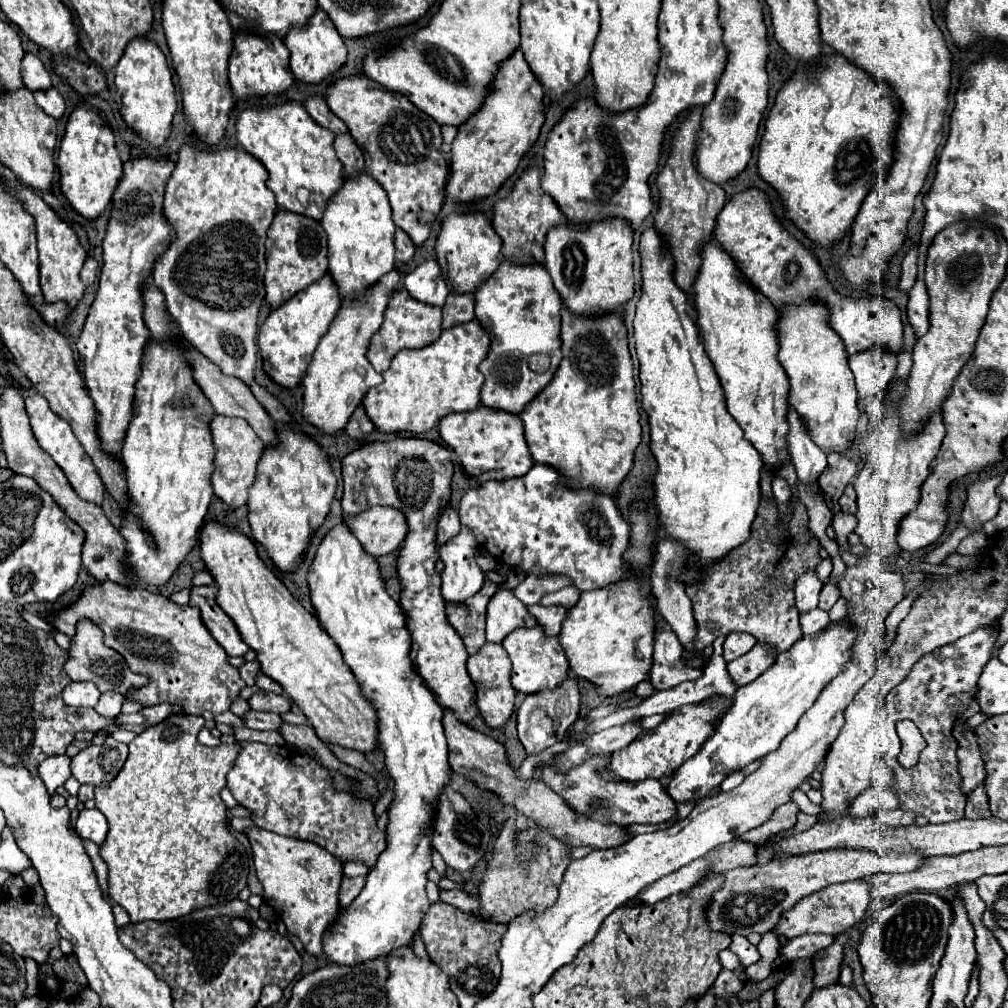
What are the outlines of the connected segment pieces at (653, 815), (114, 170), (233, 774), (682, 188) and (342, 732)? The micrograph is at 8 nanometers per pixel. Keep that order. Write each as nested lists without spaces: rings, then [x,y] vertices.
[[[593,756],[585,760],[585,764],[573,766],[565,776],[557,774],[549,766],[543,766],[541,780],[549,788],[555,788],[555,794],[567,800],[567,804],[571,804],[575,812],[591,816],[593,820],[603,820],[607,824],[623,824],[623,826],[661,824],[661,822],[677,820],[677,806],[659,780],[643,780],[629,784],[629,782],[605,782],[603,778],[599,778],[597,768],[607,764],[607,760],[609,756]]]
[[[77,106],[67,120],[67,130],[59,148],[59,186],[69,206],[83,218],[95,220],[103,214],[111,196],[119,184],[123,174],[121,158],[115,150],[113,130],[103,122],[97,110],[89,110],[87,106]]]
[[[239,742],[241,752],[235,760],[233,770],[227,774],[227,788],[239,806],[251,812],[251,820],[255,826],[277,832],[281,836],[291,836],[299,840],[309,840],[335,854],[341,862],[361,862],[369,870],[373,870],[379,854],[387,848],[385,830],[379,830],[375,818],[375,804],[371,800],[355,800],[349,792],[337,792],[331,788],[331,774],[309,756],[303,756],[287,746],[267,746],[261,742]]]
[[[693,108],[689,118],[681,122],[675,140],[673,150],[663,166],[661,174],[657,176],[657,186],[661,192],[659,210],[655,214],[655,230],[663,238],[665,250],[673,258],[673,280],[675,284],[693,298],[693,282],[697,278],[697,272],[701,268],[701,250],[709,242],[713,228],[715,228],[715,216],[725,206],[725,192],[721,186],[705,180],[699,176],[693,164],[695,156],[695,134],[701,126],[701,108]]]
[[[211,518],[201,526],[199,548],[201,548],[201,560],[219,588],[217,604],[235,622],[241,640],[249,644],[251,650],[257,652],[257,662],[261,664],[261,672],[267,674],[277,684],[281,684],[285,696],[289,696],[301,708],[301,712],[307,716],[309,724],[315,728],[317,736],[323,742],[339,744],[359,752],[373,750],[377,744],[375,708],[367,704],[367,700],[363,700],[359,684],[355,682],[355,676],[343,662],[343,656],[335,646],[335,642],[329,640],[329,634],[319,626],[317,618],[309,614],[297,598],[293,598],[293,594],[275,576],[275,572],[261,560],[253,540],[245,536],[241,530],[225,526]]]

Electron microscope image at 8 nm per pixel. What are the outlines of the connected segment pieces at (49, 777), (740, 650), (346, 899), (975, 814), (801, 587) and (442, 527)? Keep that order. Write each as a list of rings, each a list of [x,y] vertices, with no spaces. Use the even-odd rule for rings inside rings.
[[[53,756],[49,760],[43,760],[43,764],[39,764],[39,776],[45,782],[49,794],[53,794],[59,786],[63,786],[67,782],[67,778],[71,776],[71,758],[69,756]]]
[[[733,632],[725,638],[725,644],[723,644],[723,658],[727,662],[747,654],[753,646],[757,644],[757,640],[751,636],[751,634],[745,634],[745,632]]]
[[[365,876],[343,878],[341,880],[341,888],[339,888],[339,906],[345,908],[347,904],[351,904],[357,898],[357,894],[361,892],[363,886],[365,886]]]
[[[981,784],[979,788],[975,788],[971,792],[971,796],[967,798],[967,808],[965,808],[965,818],[971,820],[981,820],[981,818],[989,818],[991,810],[989,810],[989,802],[987,802],[987,794],[985,794],[985,786]]]
[[[807,570],[797,576],[795,580],[795,600],[799,612],[809,612],[817,606],[819,592],[823,588],[823,582],[817,578],[815,570]]]
[[[447,506],[443,510],[443,514],[439,516],[439,522],[437,522],[437,544],[443,546],[447,540],[451,540],[453,536],[457,536],[459,530],[461,530],[461,524],[459,524],[457,510],[453,510],[451,506]]]

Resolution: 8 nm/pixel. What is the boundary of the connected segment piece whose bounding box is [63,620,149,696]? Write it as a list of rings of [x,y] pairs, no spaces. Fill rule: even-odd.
[[[79,620],[77,624],[77,634],[73,636],[71,640],[71,650],[69,650],[69,658],[65,662],[65,672],[71,680],[89,680],[93,682],[101,692],[119,692],[123,696],[127,696],[129,690],[135,690],[135,688],[143,688],[149,678],[147,676],[141,676],[141,674],[135,674],[129,670],[127,662],[123,660],[121,654],[117,654],[115,650],[111,650],[109,646],[103,644],[103,632],[91,622],[91,620]]]

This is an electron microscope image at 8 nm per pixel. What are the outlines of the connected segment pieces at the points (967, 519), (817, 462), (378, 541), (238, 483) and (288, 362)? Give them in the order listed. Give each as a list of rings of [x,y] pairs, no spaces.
[[[987,478],[981,482],[975,482],[973,486],[969,486],[967,490],[967,502],[963,508],[963,524],[975,532],[979,530],[985,522],[989,522],[991,518],[995,518],[995,514],[999,512],[999,496],[997,496],[997,486],[999,486],[999,478]]]
[[[789,408],[789,426],[791,428],[787,434],[787,444],[789,444],[789,452],[791,452],[791,462],[795,466],[799,482],[811,486],[813,482],[817,482],[817,478],[825,470],[827,458],[813,444],[807,430],[803,428],[801,418],[797,416],[797,412],[793,408]]]
[[[371,506],[353,518],[347,518],[347,526],[353,536],[361,542],[363,550],[379,558],[395,552],[407,534],[405,516],[395,508]]]
[[[215,416],[211,420],[211,434],[213,434],[213,446],[215,446],[215,470],[211,476],[213,482],[213,494],[221,498],[229,506],[243,506],[247,502],[247,490],[257,478],[257,462],[263,456],[265,444],[251,432],[251,426],[243,418],[223,418]]]
[[[323,276],[319,282],[311,284],[303,292],[295,294],[291,300],[287,300],[281,308],[273,310],[267,320],[261,324],[257,334],[257,346],[263,358],[263,370],[265,374],[283,388],[297,388],[311,358],[313,352],[321,340],[321,336],[329,330],[329,324],[333,322],[337,310],[341,306],[339,292],[331,280],[331,276]]]

